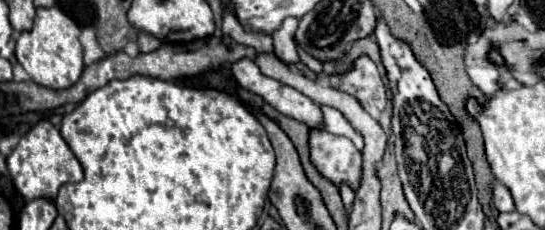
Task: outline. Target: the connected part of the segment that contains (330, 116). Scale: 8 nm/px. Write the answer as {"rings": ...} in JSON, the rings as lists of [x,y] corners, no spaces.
{"rings":[[[322,106],[322,112],[324,112],[324,124],[326,124],[326,130],[328,130],[328,132],[350,138],[350,140],[354,142],[354,146],[356,146],[358,150],[362,150],[364,140],[360,138],[360,134],[356,134],[356,130],[352,130],[352,126],[348,124],[348,120],[346,120],[336,108]]]}

